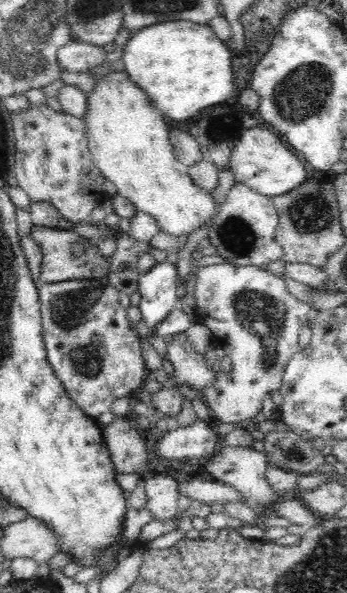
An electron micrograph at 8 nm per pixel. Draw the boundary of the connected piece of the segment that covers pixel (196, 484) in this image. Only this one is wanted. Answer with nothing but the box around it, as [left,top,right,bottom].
[177,474,243,504]

